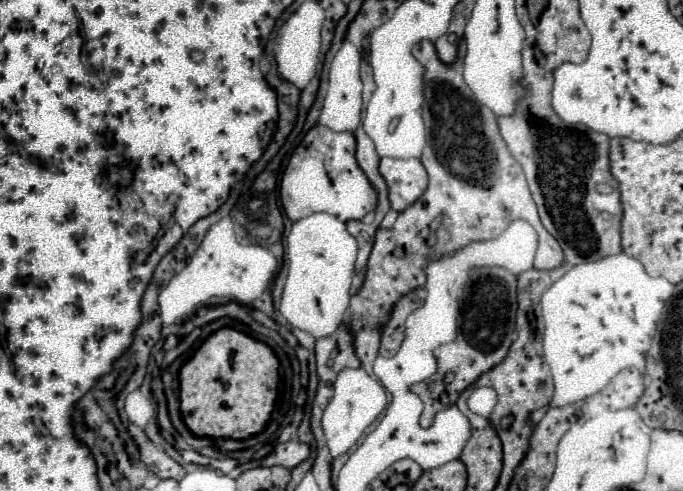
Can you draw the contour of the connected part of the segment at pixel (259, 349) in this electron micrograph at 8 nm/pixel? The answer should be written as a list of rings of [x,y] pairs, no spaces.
[[[220,328],[196,350],[178,374],[184,424],[196,436],[208,438],[244,440],[262,432],[278,392],[278,366],[278,358],[266,344],[234,328]]]

